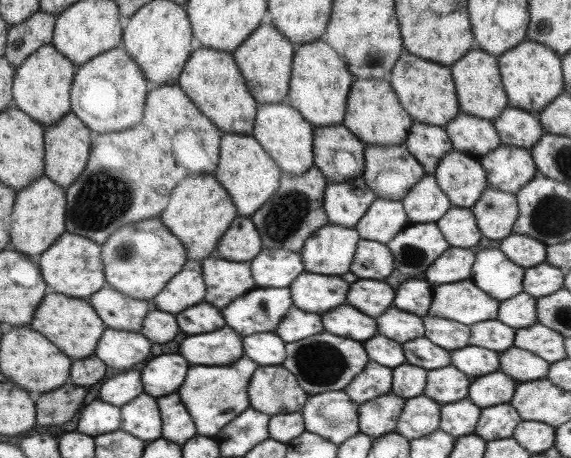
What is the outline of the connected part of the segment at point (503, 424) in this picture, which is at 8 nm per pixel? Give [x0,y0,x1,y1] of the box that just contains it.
[473,404,520,442]

